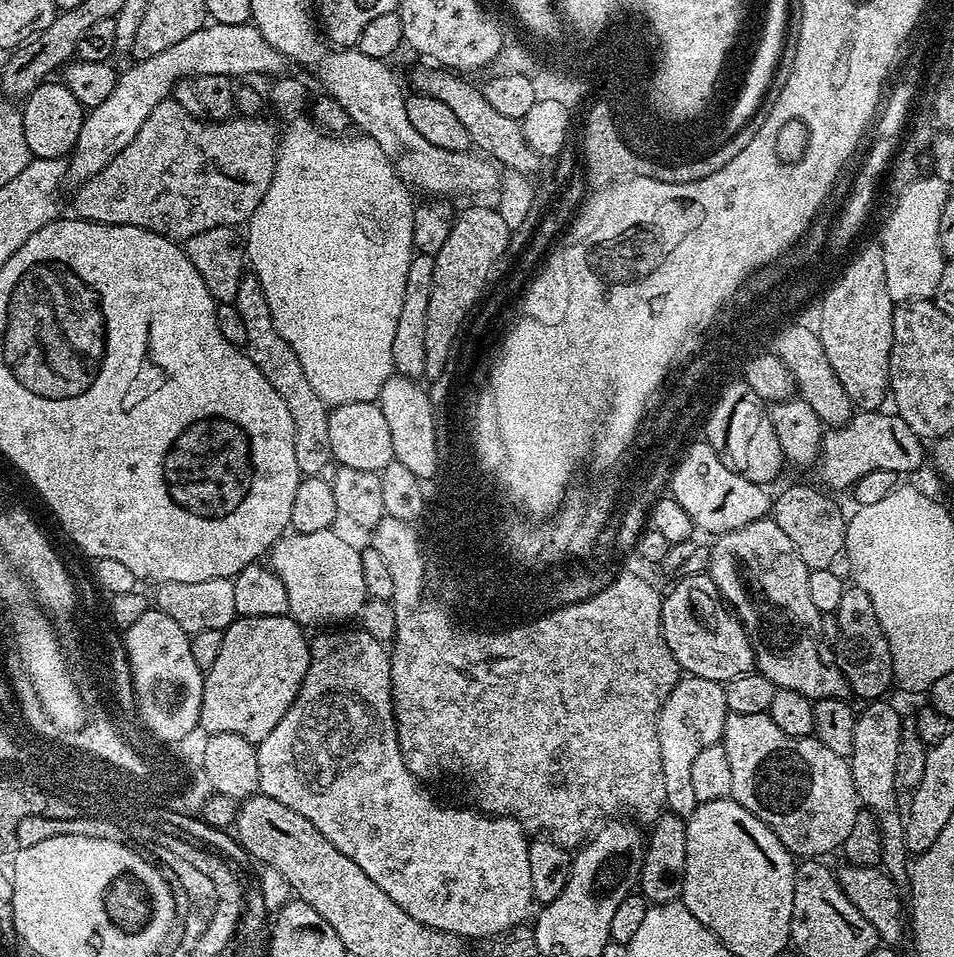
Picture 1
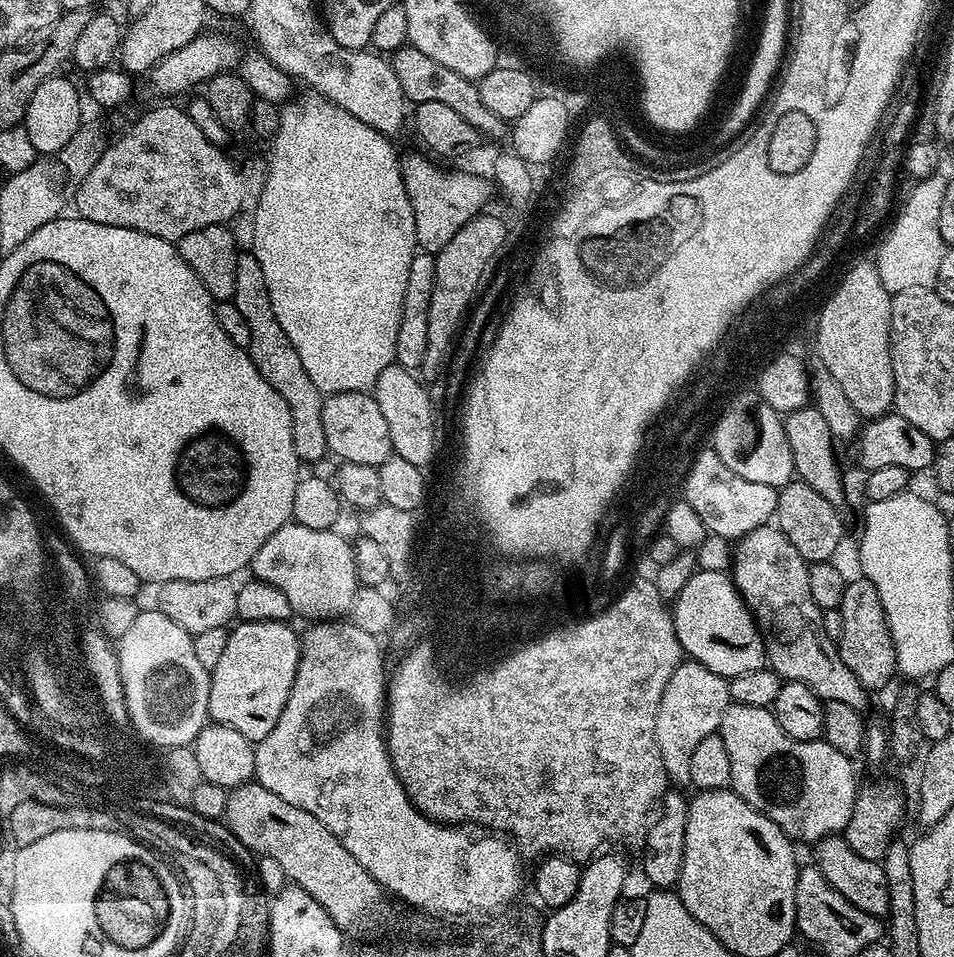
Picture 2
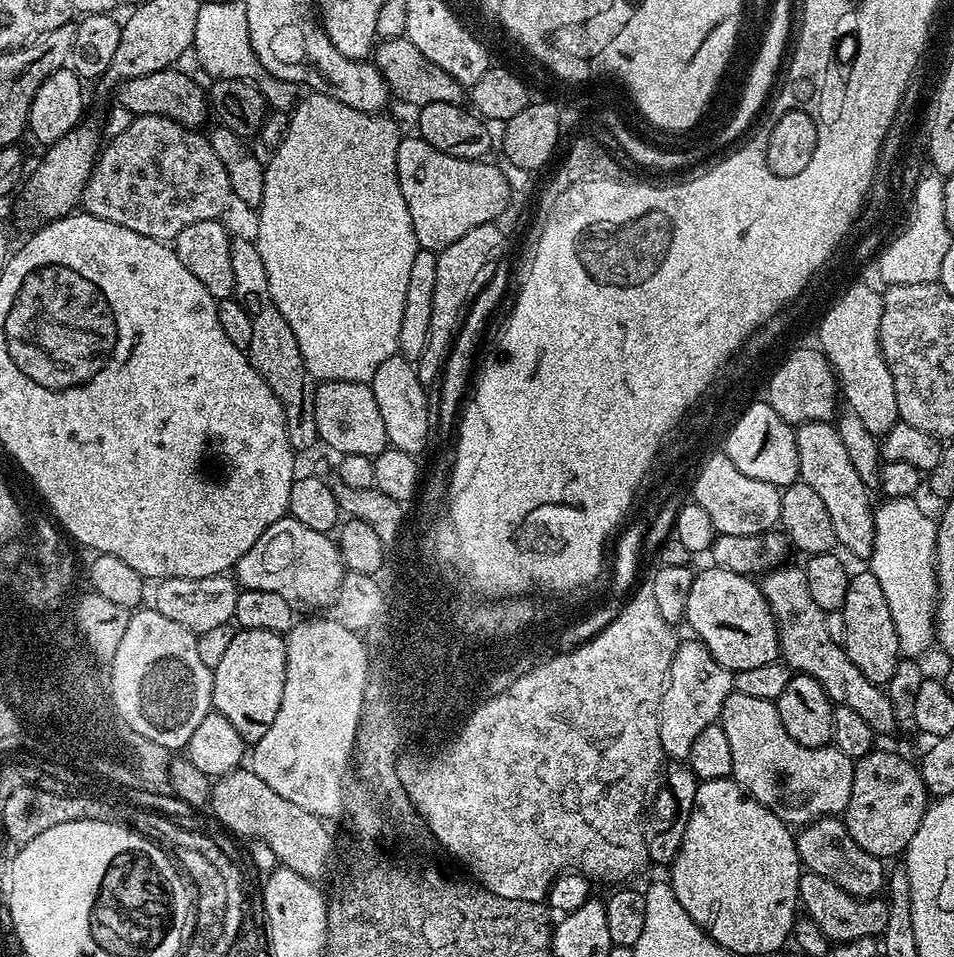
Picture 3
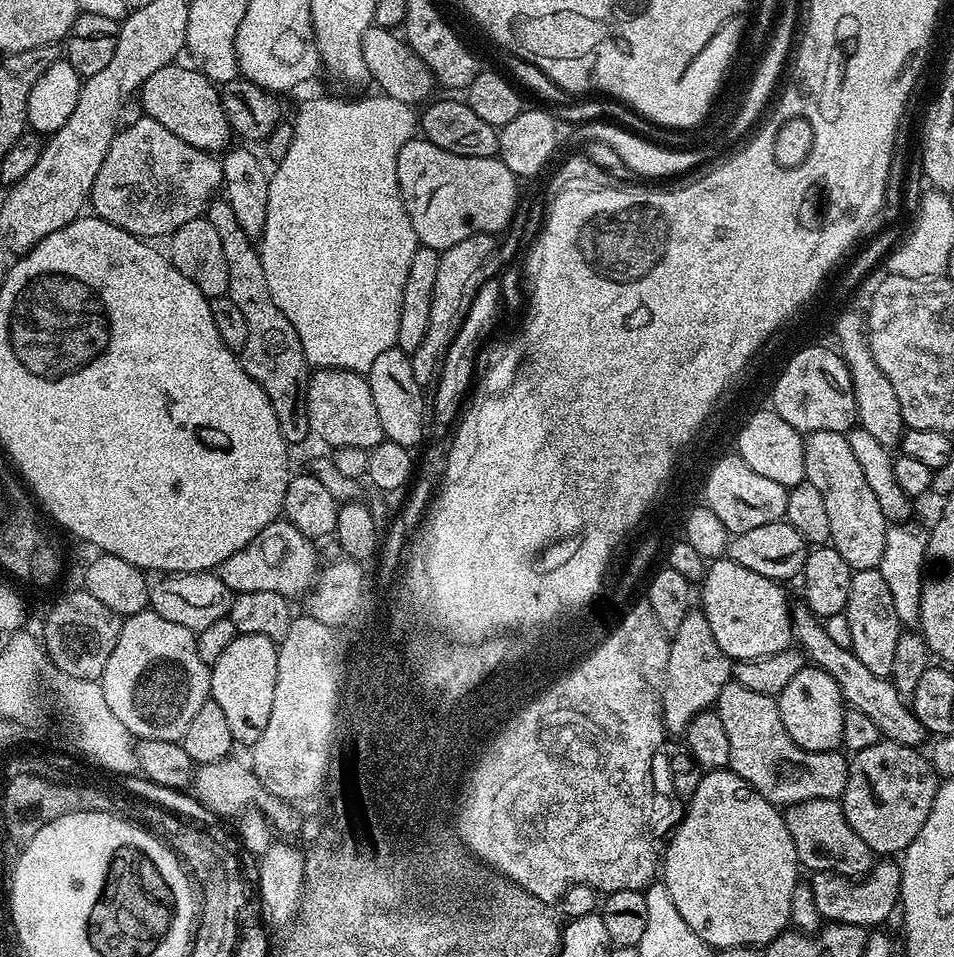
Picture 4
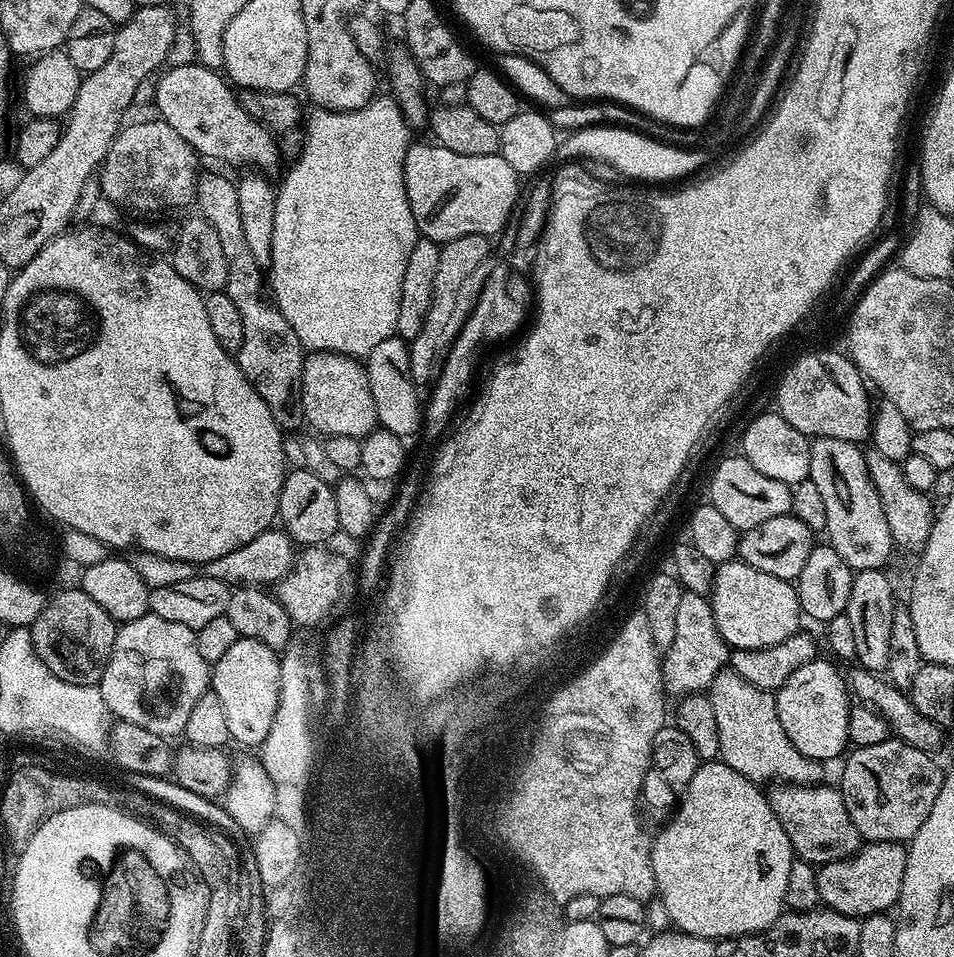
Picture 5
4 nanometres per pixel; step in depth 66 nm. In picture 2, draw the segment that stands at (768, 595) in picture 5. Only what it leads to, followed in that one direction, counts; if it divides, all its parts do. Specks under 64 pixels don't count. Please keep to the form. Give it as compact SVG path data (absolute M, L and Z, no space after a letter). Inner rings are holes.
M727 571L695 572L682 586L670 611L681 653L687 659L697 660L706 670L725 678L765 667L764 637Z

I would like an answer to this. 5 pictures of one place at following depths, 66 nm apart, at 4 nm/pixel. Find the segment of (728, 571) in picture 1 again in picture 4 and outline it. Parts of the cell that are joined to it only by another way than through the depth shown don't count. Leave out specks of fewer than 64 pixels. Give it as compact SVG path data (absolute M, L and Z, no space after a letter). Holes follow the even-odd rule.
M799 607L791 609L794 640L799 651L803 652L815 667L826 670L830 674L830 678L834 678L834 682L838 682L838 690L844 696L845 705L854 710L862 710L862 714L866 714L866 718L870 718L870 722L874 722L874 726L878 726L883 739L919 749L920 743L926 739L924 727L912 713L911 707L896 692L892 681L866 670L866 666L862 666L862 662L858 662L858 658L851 648L834 646L830 634L826 634L823 623L813 616L807 607Z

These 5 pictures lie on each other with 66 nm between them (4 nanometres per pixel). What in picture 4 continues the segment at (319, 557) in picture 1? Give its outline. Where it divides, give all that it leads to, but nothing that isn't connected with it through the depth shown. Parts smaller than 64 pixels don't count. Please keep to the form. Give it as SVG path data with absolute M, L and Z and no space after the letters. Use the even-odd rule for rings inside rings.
M281 518L266 526L253 542L238 550L237 554L226 558L216 569L216 573L234 594L271 590L295 598L298 594L305 595L318 578L320 565L318 566L318 556L313 544L315 543L297 527Z

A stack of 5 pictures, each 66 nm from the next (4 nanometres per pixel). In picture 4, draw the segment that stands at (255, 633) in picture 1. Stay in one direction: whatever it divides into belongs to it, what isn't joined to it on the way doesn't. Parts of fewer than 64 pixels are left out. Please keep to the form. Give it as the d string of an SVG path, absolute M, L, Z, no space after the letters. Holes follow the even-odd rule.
M237 634L218 662L210 665L210 671L210 699L222 706L222 714L226 714L226 722L230 722L233 741L237 745L255 744L262 730L266 730L266 722L270 722L270 710L274 710L274 686L278 682L277 641L262 638L262 634Z

